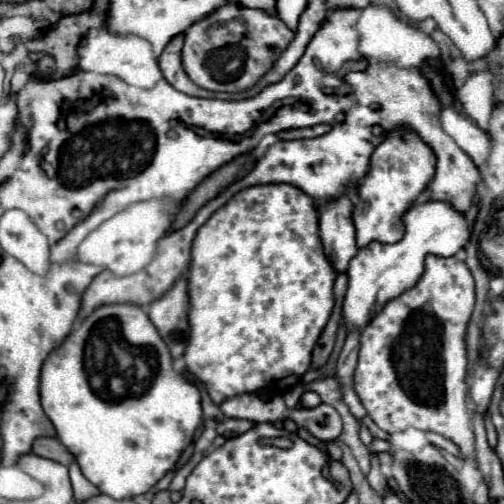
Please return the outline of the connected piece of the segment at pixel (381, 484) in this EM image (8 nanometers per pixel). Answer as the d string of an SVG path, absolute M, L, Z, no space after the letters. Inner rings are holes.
M371 452L371 472L367 474L367 480L369 480L369 484L373 486L373 490L377 490L379 494L385 492L387 480L385 480L385 476L383 476L381 470L379 470L379 458L377 458L375 452Z

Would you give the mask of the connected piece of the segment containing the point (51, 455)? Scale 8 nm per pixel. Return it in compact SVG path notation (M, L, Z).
M37 438L31 446L31 454L37 454L41 458L49 458L49 460L55 460L59 464L71 464L73 462L73 456L65 450L65 446L55 440L55 438Z

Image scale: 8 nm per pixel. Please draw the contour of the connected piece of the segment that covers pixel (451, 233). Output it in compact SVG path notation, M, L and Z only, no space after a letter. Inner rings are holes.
M429 200L425 204L415 204L407 210L403 222L405 236L397 244L373 242L361 248L349 264L349 288L343 300L343 320L351 330L361 330L383 308L385 300L397 298L401 292L405 292L405 288L411 288L421 278L427 254L445 258L455 256L471 236L467 216L455 210L449 202Z

